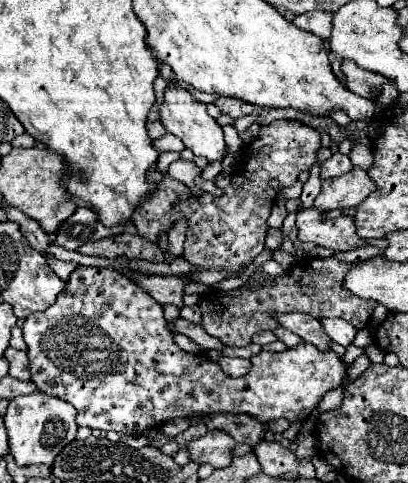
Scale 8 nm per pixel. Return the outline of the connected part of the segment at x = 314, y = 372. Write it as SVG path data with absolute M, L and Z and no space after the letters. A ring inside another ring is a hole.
M79 266L77 270L73 270L65 290L61 292L61 296L57 296L57 302L47 308L45 312L33 312L33 316L29 316L23 324L23 336L25 342L29 346L27 354L29 354L29 364L31 364L31 380L37 384L37 388L41 392L49 392L51 396L57 396L61 400L67 400L69 404L73 404L77 408L77 424L79 426L89 426L89 428L99 428L99 430L115 430L115 432L123 432L123 434L137 434L145 428L157 428L167 420L173 418L189 418L191 414L201 414L201 416L209 416L209 414L217 414L217 412L225 412L225 414L249 414L261 422L271 422L277 418L287 418L291 422L295 420L307 420L311 416L311 412L315 410L315 406L321 402L321 398L337 388L341 384L341 380L345 378L345 364L341 360L337 360L335 352L317 352L317 348L313 348L311 344L301 342L297 348L293 350L285 350L285 352L259 352L257 356L251 358L251 372L239 378L231 378L225 376L225 372L221 372L221 366L217 362L213 362L211 358L203 356L203 354L189 354L185 350L181 350L175 340L173 340L173 332L167 328L167 324L163 324L163 306L153 300L153 296L149 296L139 282L123 276L119 270L113 268L95 268L95 266Z

